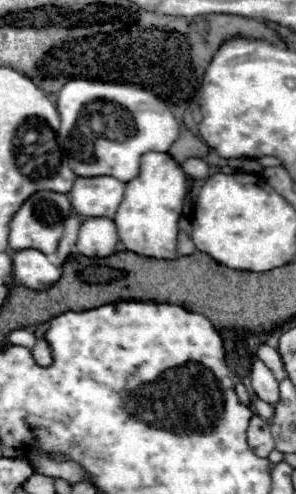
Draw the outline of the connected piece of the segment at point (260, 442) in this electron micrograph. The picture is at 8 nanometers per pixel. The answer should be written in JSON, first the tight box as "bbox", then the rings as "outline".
{"bbox":[248,414,274,458],"outline":[[[256,414],[250,418],[248,444],[254,450],[254,454],[258,454],[260,458],[266,458],[274,450],[274,440],[272,440],[272,434],[270,434],[270,424],[264,418],[256,416]]]}

